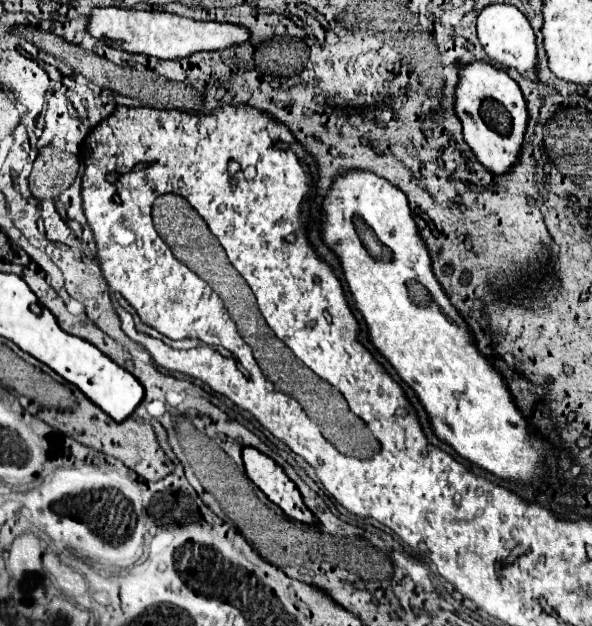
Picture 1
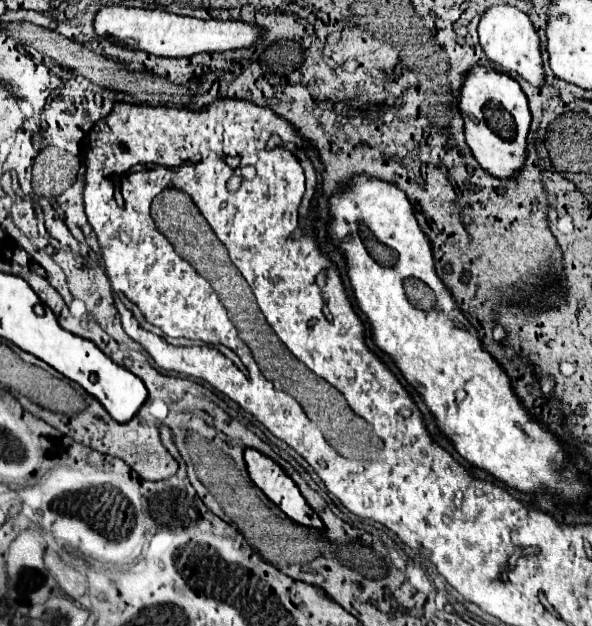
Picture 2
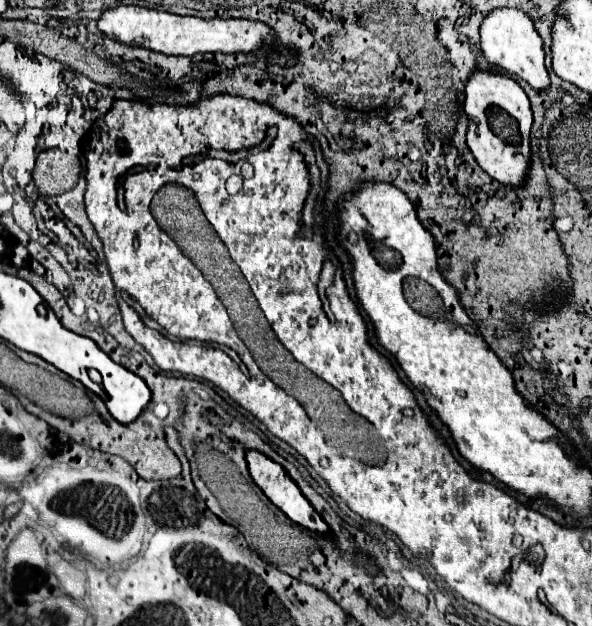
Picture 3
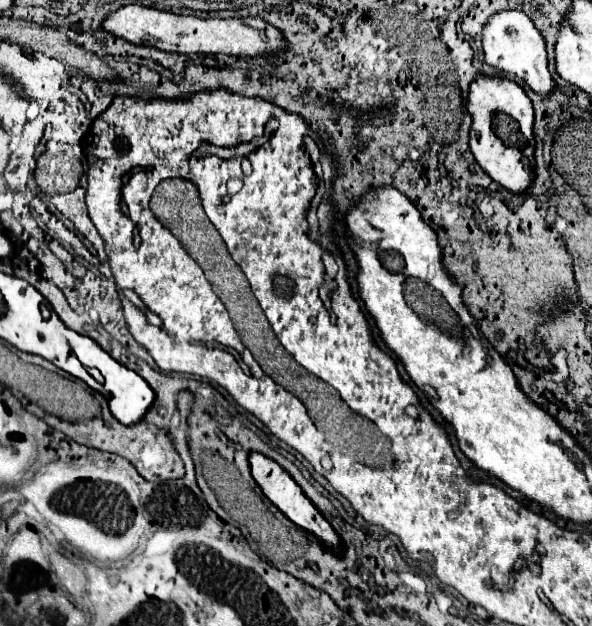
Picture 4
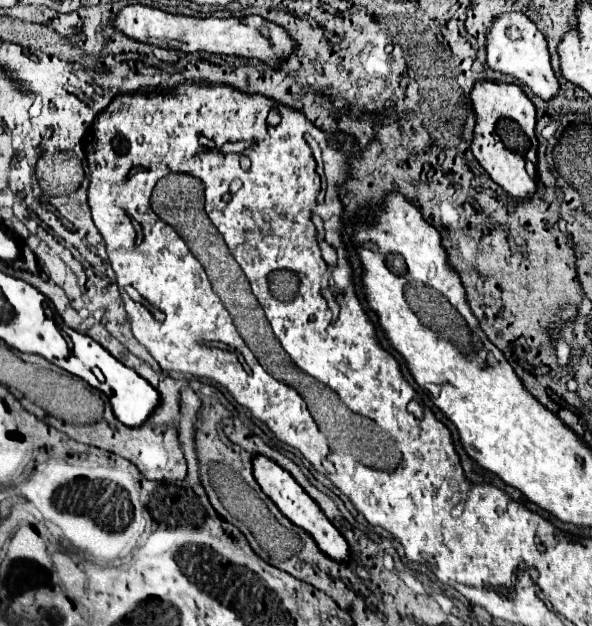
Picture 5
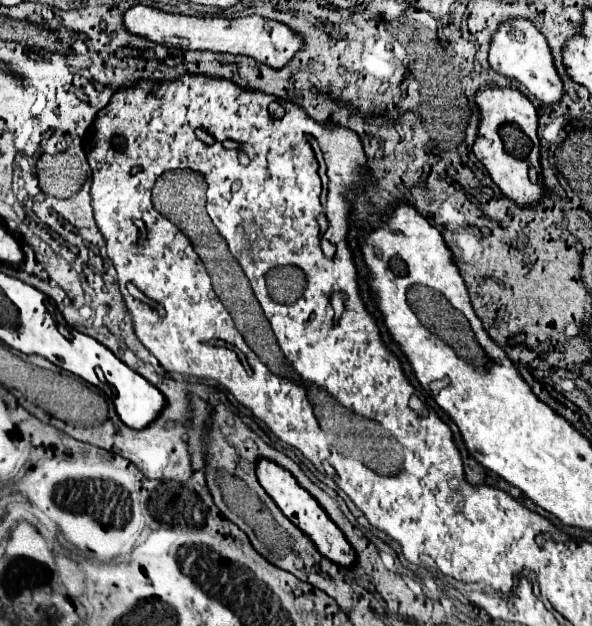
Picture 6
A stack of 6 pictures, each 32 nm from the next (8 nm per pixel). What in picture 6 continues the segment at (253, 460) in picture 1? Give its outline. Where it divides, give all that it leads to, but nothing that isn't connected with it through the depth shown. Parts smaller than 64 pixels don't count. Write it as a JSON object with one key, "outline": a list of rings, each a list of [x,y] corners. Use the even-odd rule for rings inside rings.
{"outline":[[[260,458],[256,462],[256,478],[260,482],[260,486],[266,490],[266,494],[276,502],[276,506],[284,512],[284,516],[288,520],[292,520],[302,532],[306,532],[312,542],[316,544],[316,548],[326,556],[330,558],[332,562],[340,564],[340,566],[352,566],[356,562],[356,554],[352,550],[352,546],[348,544],[348,540],[344,538],[344,534],[338,530],[338,526],[328,518],[328,514],[320,508],[320,504],[316,504],[316,500],[304,490],[300,488],[300,484],[296,484],[296,478],[280,468],[278,464],[266,460],[266,458]]]}

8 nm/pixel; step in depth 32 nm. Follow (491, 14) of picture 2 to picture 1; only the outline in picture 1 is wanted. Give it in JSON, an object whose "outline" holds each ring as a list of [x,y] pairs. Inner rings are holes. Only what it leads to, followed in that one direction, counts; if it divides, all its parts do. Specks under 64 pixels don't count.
{"outline":[[[490,4],[484,6],[478,14],[476,20],[476,30],[478,30],[478,40],[484,46],[486,54],[500,62],[506,68],[514,68],[518,70],[522,76],[526,76],[532,82],[538,82],[536,76],[536,36],[530,28],[530,22],[526,20],[526,16],[510,4]]]}

